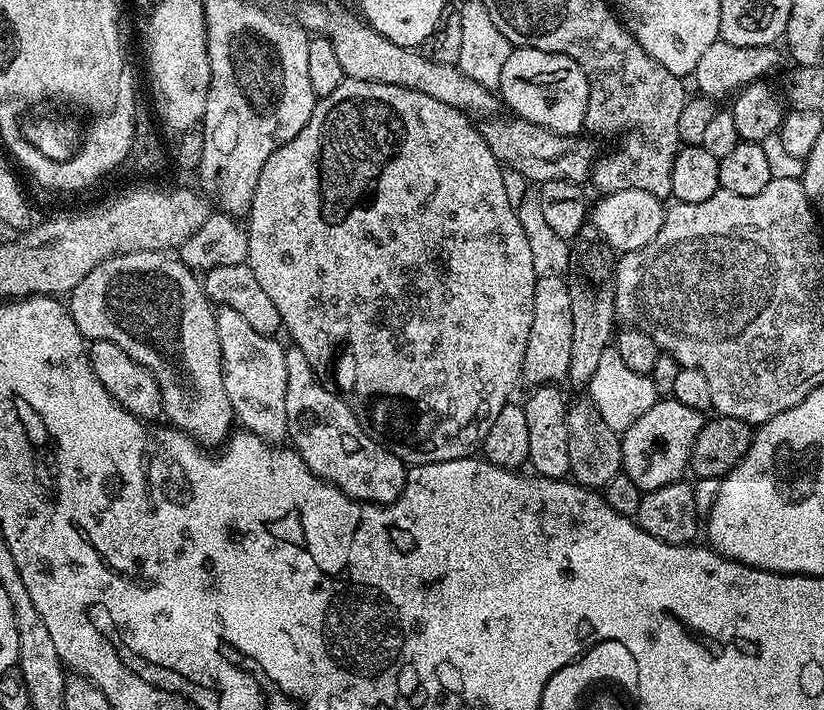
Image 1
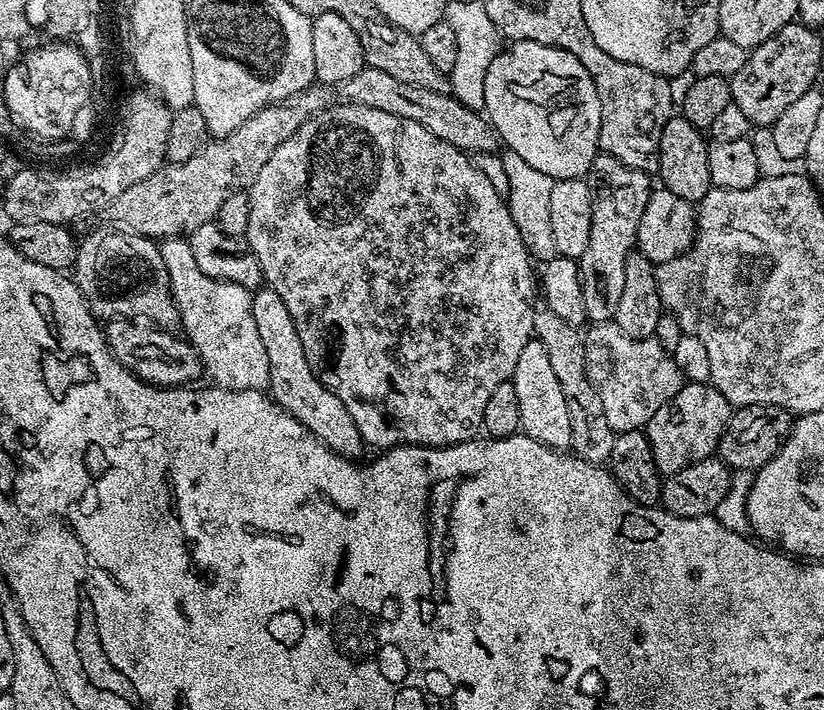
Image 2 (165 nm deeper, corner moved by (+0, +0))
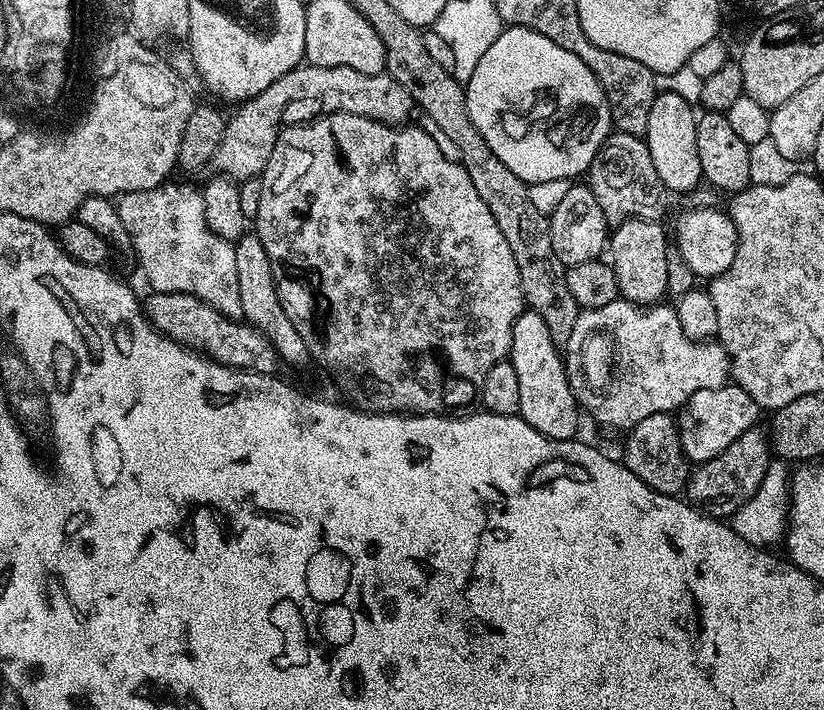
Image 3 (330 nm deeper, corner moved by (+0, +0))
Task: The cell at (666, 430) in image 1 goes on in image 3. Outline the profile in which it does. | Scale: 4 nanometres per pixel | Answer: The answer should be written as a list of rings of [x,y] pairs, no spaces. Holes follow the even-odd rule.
[[[734,382],[723,384],[721,388],[703,388],[693,394],[678,412],[678,427],[682,450],[693,465],[722,454],[730,442],[734,442],[746,430],[757,427],[756,415],[761,415],[761,408],[756,405],[754,398],[746,394]]]

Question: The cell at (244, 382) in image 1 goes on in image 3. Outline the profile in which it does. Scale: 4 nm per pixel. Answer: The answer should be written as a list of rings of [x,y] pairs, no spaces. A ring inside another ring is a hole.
[[[165,182],[159,188],[125,192],[116,209],[128,234],[130,248],[140,259],[140,268],[152,292],[185,292],[202,298],[232,319],[242,318],[238,298],[238,269],[234,266],[233,241],[214,234],[206,222],[201,189]]]

